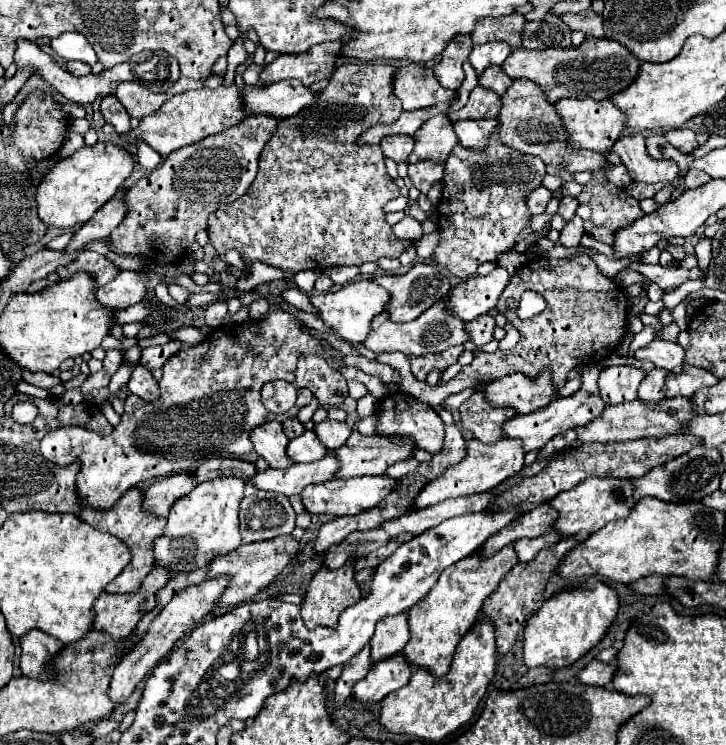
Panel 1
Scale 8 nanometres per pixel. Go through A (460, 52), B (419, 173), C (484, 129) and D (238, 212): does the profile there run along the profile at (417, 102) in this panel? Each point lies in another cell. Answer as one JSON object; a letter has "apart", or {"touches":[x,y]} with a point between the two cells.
{"A":{"touches":[440,82]},"B":"apart","C":"apart","D":{"touches":[393,91]}}

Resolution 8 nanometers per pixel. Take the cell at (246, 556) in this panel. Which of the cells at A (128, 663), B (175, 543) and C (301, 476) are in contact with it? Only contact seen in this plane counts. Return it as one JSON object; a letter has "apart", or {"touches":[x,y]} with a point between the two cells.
{"A":{"touches":[225,587]},"B":{"touches":[226,554]},"C":"apart"}

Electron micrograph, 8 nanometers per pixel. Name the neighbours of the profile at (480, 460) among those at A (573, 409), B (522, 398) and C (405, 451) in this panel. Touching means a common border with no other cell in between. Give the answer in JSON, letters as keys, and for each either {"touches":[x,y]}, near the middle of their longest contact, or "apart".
{"A":{"touches":[519,440]},"B":"apart","C":"apart"}

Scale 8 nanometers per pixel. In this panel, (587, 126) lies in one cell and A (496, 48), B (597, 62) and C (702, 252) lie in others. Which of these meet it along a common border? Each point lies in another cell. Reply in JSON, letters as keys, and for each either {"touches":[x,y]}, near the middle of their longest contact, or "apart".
{"A":"apart","B":{"touches":[580,98]},"C":"apart"}

